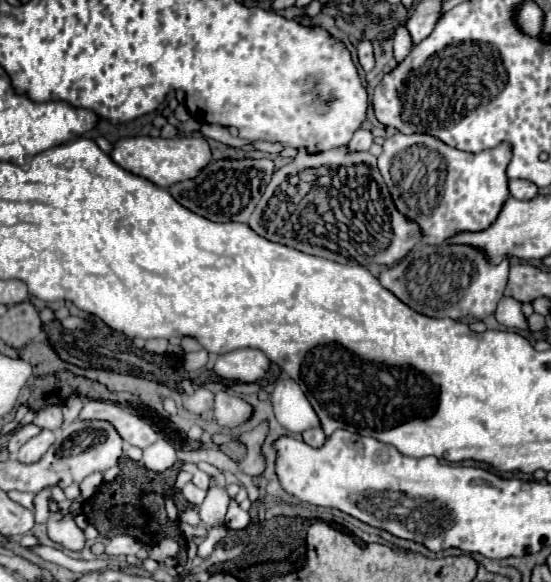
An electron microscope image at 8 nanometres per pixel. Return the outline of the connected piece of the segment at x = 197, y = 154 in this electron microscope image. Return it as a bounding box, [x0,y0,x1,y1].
[109,136,211,188]

